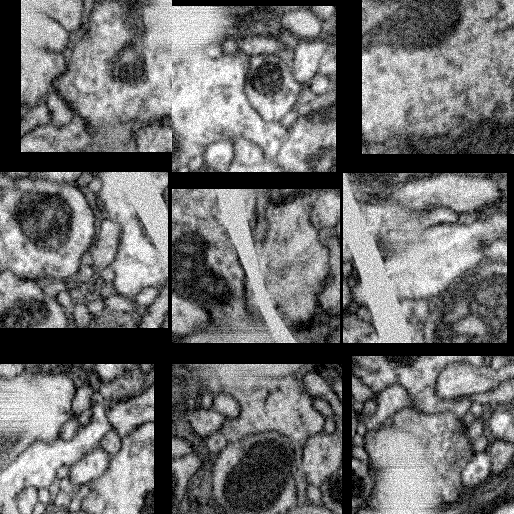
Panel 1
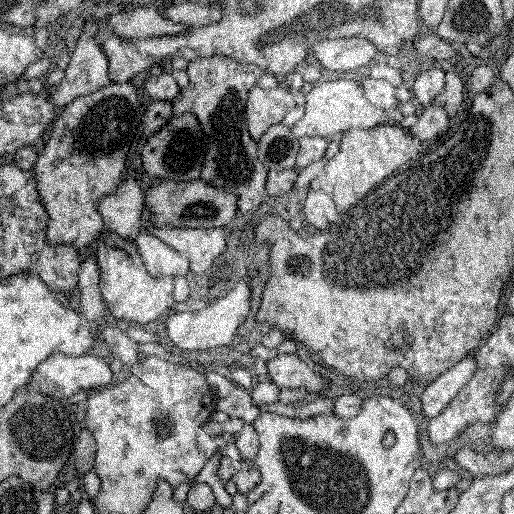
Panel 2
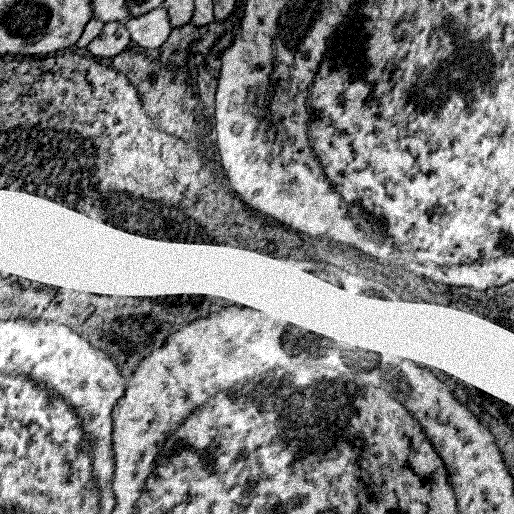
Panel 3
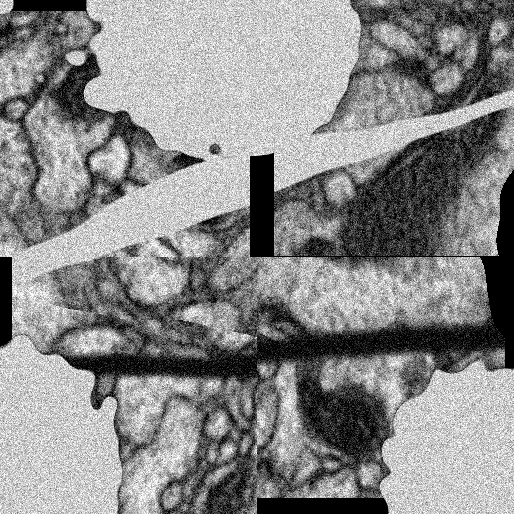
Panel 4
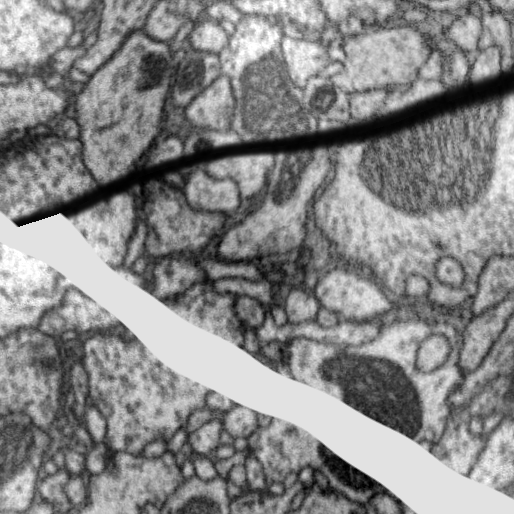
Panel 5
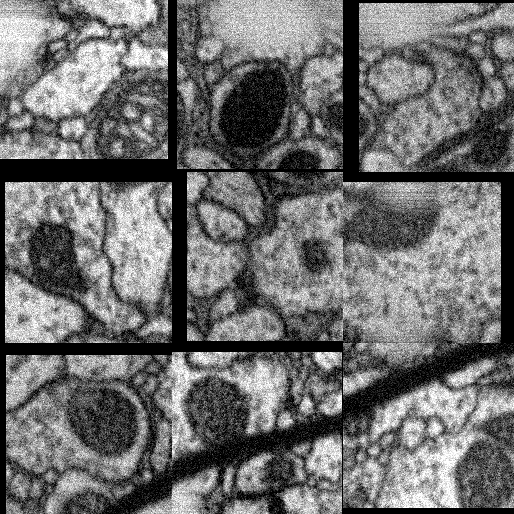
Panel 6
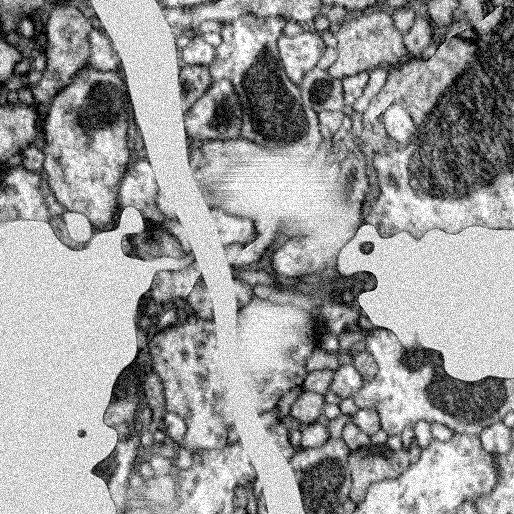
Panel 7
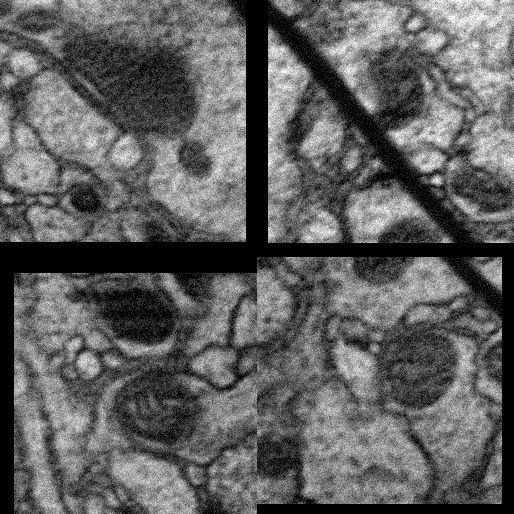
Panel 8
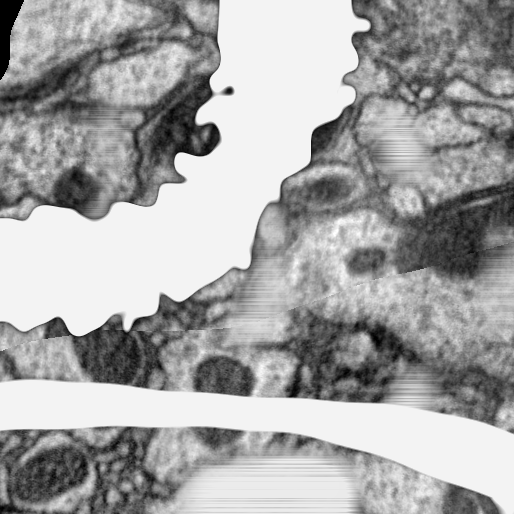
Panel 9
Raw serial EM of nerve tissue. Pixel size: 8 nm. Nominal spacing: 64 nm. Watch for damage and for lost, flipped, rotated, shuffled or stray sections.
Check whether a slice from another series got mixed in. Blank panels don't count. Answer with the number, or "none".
3

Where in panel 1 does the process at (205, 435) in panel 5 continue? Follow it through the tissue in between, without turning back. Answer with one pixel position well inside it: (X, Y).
(27, 500)

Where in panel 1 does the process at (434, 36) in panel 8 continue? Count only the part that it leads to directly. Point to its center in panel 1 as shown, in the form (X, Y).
(219, 155)

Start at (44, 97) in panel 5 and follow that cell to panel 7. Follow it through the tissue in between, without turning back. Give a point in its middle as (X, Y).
(0, 131)

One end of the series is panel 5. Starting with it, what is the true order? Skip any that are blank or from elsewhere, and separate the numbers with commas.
5, 7, 2, 4, 8, 9, 6, 1

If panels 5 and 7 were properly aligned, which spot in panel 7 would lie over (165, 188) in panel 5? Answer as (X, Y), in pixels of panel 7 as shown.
(163, 243)

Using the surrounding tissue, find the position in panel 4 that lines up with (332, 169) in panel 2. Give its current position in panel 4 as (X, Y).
(347, 118)

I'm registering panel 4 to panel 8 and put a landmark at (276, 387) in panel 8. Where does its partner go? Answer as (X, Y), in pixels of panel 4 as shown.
(38, 229)

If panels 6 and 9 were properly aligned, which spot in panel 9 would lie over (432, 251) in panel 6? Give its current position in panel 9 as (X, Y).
(487, 281)

